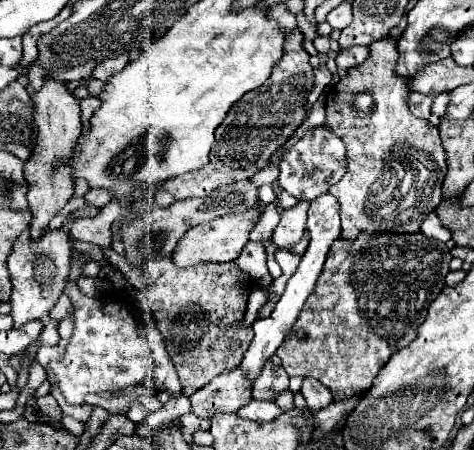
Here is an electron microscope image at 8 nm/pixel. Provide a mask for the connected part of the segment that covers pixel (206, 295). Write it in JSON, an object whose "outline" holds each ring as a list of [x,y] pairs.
{"outline":[[[168,257],[154,259],[154,265],[148,265],[148,271],[148,309],[152,311],[158,331],[166,341],[166,351],[176,365],[182,393],[192,395],[222,371],[238,367],[254,337],[252,325],[242,327],[250,297],[250,275],[238,269],[234,261],[178,269]]]}

